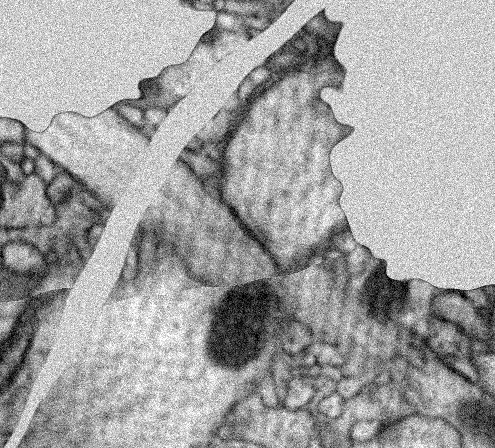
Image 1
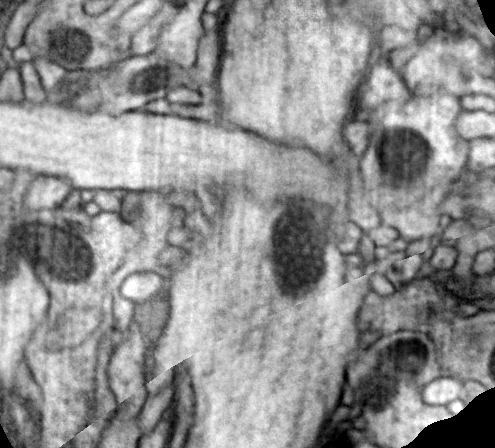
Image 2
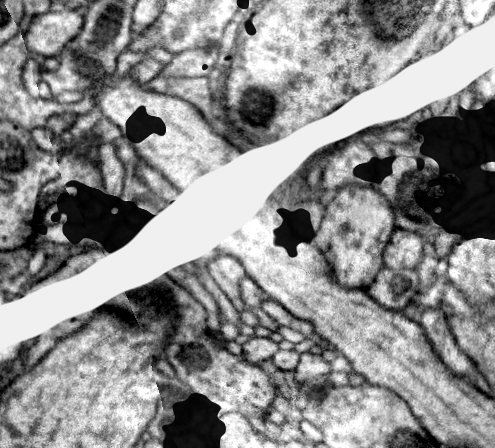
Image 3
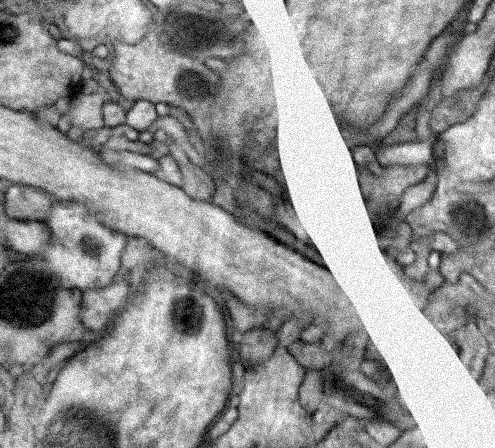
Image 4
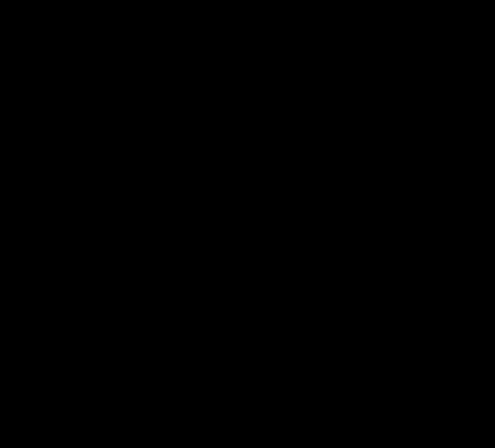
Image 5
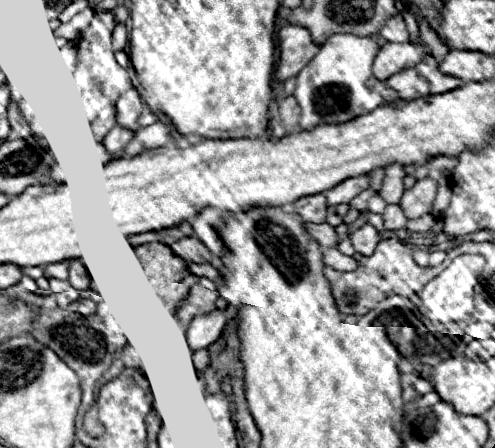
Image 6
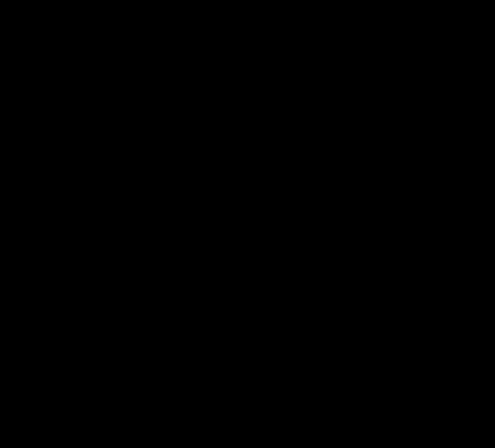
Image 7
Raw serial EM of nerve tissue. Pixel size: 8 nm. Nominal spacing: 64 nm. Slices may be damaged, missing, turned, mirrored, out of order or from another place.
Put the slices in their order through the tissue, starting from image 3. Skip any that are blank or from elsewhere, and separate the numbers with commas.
3, 4, 6, 1, 2

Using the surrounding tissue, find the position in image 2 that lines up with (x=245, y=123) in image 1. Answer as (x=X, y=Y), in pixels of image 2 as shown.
(x=224, y=52)

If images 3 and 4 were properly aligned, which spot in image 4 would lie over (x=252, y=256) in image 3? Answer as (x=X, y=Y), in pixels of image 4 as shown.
(x=184, y=209)

